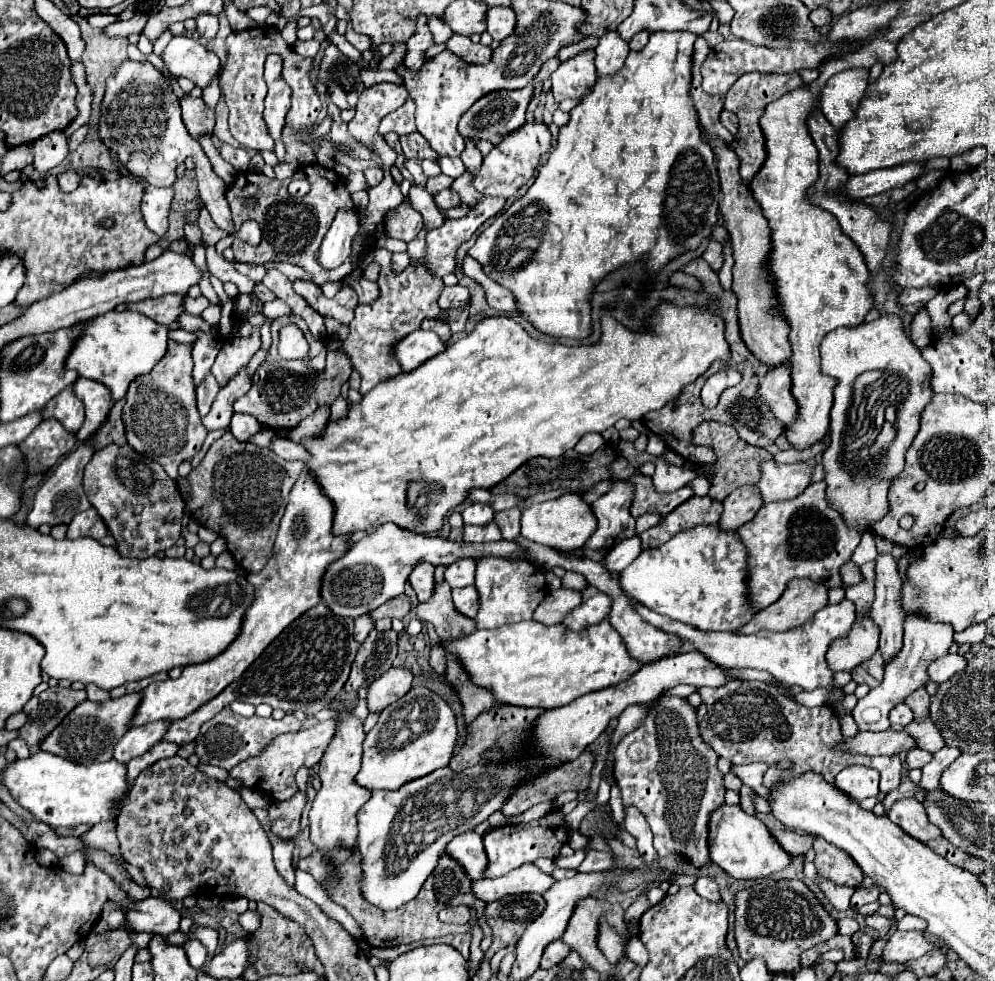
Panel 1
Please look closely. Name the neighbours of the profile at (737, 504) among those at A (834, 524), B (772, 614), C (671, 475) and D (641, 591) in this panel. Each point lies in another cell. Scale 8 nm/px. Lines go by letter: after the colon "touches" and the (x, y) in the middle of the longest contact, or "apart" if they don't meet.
A: touches (751, 519)
B: apart
C: apart
D: touches (725, 531)

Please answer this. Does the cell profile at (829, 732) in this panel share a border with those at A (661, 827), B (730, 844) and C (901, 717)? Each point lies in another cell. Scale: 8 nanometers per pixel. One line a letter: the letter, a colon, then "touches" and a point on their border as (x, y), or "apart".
A: touches (702, 736)
B: apart
C: apart

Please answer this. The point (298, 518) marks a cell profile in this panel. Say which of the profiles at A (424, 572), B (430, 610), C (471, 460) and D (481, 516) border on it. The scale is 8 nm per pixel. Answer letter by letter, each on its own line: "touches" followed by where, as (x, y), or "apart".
A: apart
B: apart
C: touches (329, 500)
D: apart

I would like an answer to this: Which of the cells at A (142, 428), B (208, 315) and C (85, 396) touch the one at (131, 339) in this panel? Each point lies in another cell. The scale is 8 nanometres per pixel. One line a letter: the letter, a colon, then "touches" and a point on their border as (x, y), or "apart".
A: touches (149, 371)
B: apart
C: touches (101, 384)

